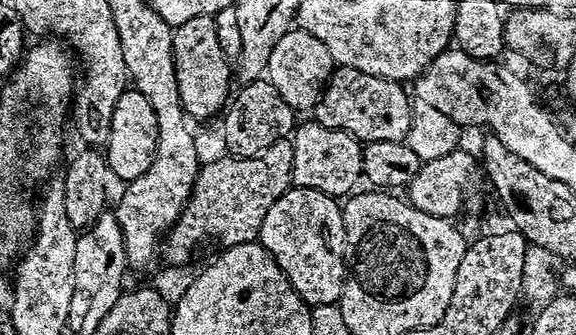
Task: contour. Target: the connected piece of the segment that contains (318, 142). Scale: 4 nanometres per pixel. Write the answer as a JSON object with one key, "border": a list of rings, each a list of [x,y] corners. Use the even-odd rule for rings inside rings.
{"border":[[[307,119],[307,124],[299,123],[292,133],[294,146],[295,188],[311,188],[335,198],[353,193],[363,183],[363,141],[344,130],[329,128],[317,120]]]}

